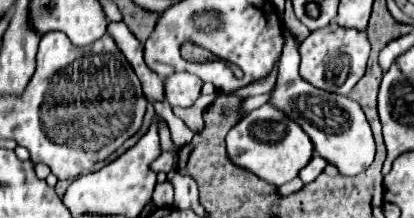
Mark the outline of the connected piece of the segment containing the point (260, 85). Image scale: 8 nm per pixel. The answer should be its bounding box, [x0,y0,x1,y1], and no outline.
[233,63,278,98]

